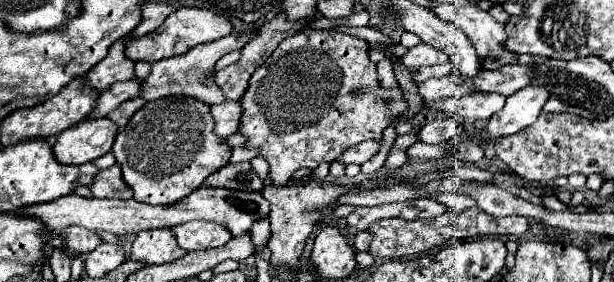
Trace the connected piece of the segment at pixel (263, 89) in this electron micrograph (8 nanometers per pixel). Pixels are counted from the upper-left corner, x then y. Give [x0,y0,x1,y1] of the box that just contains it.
[240,29,408,185]

